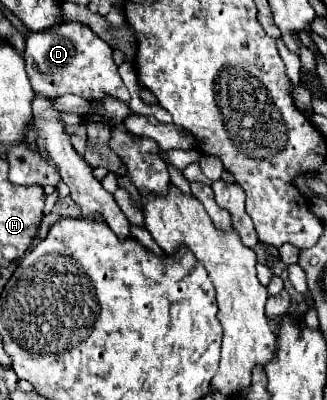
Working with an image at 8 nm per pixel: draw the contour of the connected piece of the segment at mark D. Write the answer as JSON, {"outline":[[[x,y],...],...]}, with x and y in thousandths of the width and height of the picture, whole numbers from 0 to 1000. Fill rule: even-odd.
{"outline":[[[208,55],[159,75],[92,85],[80,95],[80,175],[98,220],[135,240],[232,235],[269,255],[306,250],[312,240],[349,240],[385,260],[398,255],[398,235],[343,145],[343,120],[245,55]],[[104,160],[116,175],[104,175]]]}

